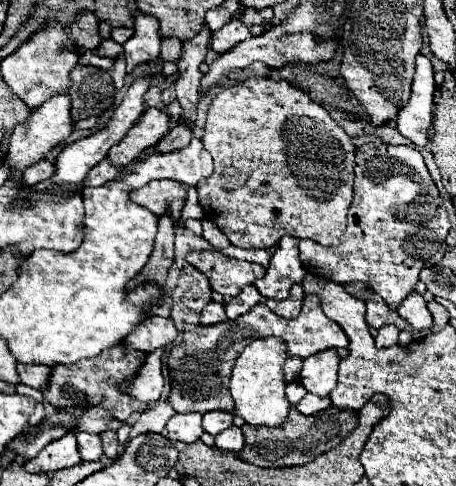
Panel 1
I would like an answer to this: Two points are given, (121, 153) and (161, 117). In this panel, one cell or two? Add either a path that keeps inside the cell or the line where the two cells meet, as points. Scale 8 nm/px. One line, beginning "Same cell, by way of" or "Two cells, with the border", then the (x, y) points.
Same cell, by way of (145, 142)

